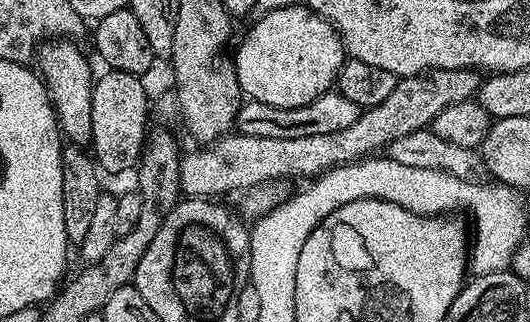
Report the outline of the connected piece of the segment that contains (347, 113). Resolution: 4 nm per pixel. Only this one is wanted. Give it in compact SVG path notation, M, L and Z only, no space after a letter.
M335 90L314 98L314 102L306 102L306 106L293 108L266 106L266 102L245 99L236 116L235 131L242 136L258 138L306 138L310 134L335 134L337 130L352 125L361 111L357 104L350 102L350 98Z

